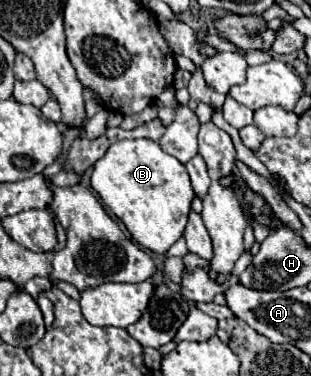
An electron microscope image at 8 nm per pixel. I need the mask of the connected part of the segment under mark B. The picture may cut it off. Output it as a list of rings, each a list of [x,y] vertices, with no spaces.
[[[121,140],[111,144],[105,156],[99,158],[93,166],[91,188],[101,196],[109,210],[127,226],[131,238],[139,242],[143,248],[157,254],[165,254],[183,236],[187,214],[191,210],[191,200],[195,198],[185,166],[177,158],[163,152],[161,146],[153,140]]]

